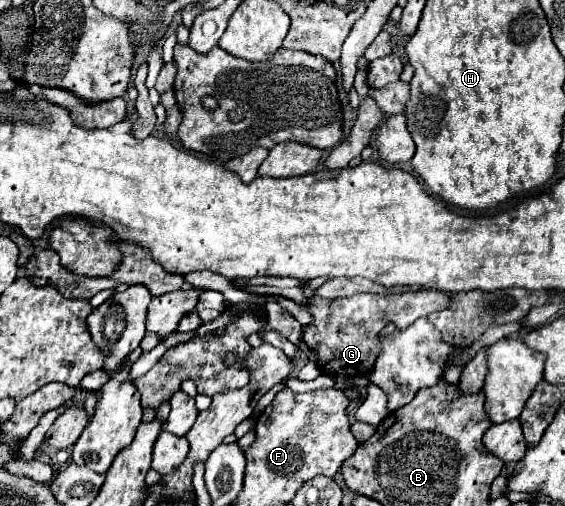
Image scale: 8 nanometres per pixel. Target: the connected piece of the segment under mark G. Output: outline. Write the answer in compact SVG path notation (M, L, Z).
M415 291L415 293L397 293L397 295L375 295L375 293L359 293L349 299L325 299L319 295L313 295L309 301L309 313L313 315L313 321L303 327L303 341L305 345L317 355L317 365L323 373L329 373L331 365L331 375L343 375L343 377L359 377L367 375L379 355L379 331L387 325L393 323L397 329L409 327L415 319L427 317L433 311L441 311L449 305L449 297L437 291Z

